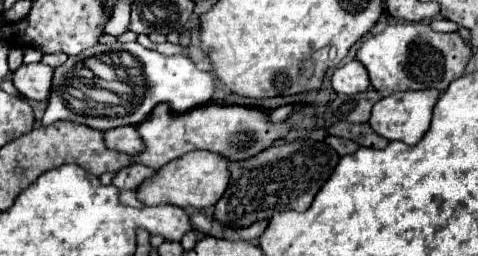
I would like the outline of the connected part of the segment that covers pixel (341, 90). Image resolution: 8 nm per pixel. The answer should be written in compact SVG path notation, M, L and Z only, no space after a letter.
M352 60L340 68L334 70L332 74L332 86L338 94L358 94L368 90L370 86L370 78L368 78L368 70L364 68L362 62Z

